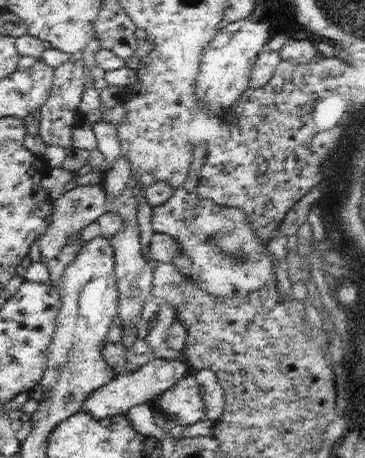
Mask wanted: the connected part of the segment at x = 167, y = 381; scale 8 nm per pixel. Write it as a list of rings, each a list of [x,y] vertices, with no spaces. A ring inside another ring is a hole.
[[[158,357],[147,363],[142,363],[138,370],[130,375],[116,375],[111,383],[100,387],[86,403],[85,408],[96,418],[107,418],[116,414],[126,413],[131,407],[145,402],[153,402],[154,398],[165,390],[172,388],[181,378],[192,372],[186,361]]]

